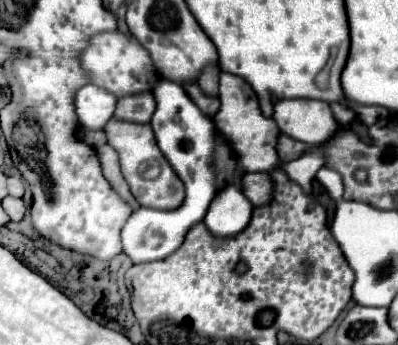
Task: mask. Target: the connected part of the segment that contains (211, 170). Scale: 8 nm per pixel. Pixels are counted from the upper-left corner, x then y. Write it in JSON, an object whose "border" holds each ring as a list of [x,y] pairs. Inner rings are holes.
{"border":[[[159,80],[153,96],[157,100],[157,110],[151,118],[151,126],[161,152],[165,154],[167,162],[173,164],[173,170],[177,170],[177,176],[185,184],[185,200],[175,210],[153,210],[141,206],[129,216],[127,224],[121,230],[121,242],[123,252],[135,264],[161,260],[173,254],[185,240],[189,228],[205,218],[205,212],[217,192],[217,168],[213,158],[221,134],[217,132],[213,120],[193,104],[183,86],[177,82]]]}

